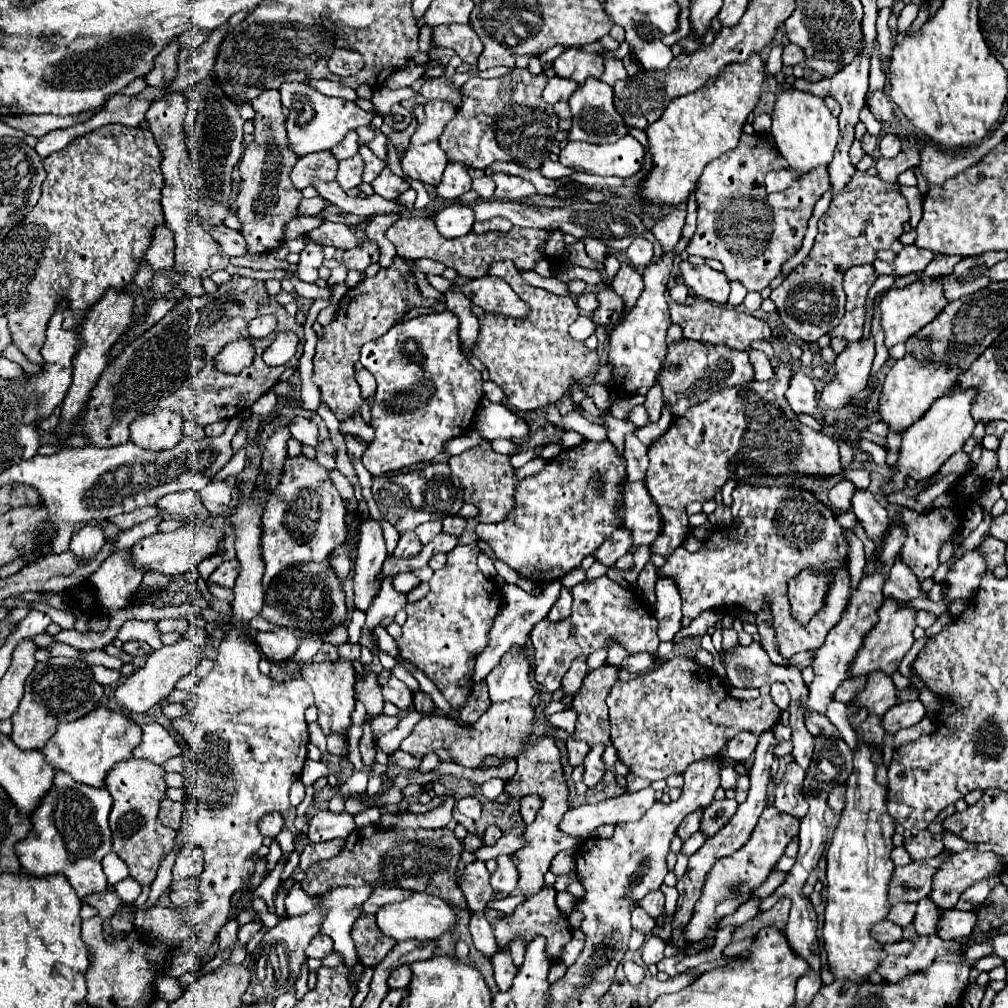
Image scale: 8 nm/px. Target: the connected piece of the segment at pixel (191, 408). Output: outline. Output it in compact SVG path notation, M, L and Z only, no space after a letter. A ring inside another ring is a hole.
M234 276L228 284L222 284L216 294L206 294L200 298L180 298L178 304L160 322L156 322L150 330L132 340L130 346L124 348L124 354L120 354L102 372L96 388L92 390L86 414L80 424L82 434L94 446L108 448L128 442L128 426L136 418L140 418L140 410L142 414L150 414L162 408L176 410L186 420L198 422L202 426L208 426L218 420L230 420L240 412L248 410L262 394L266 394L278 382L280 374L286 368L296 368L304 346L304 330L294 320L294 316L290 316L284 306L280 306L274 298L266 306L258 304L256 300L260 296L268 296L262 280ZM264 314L276 316L276 332L292 330L298 334L300 344L296 354L284 366L266 366L262 360L262 352L274 340L274 334L270 334L264 340L254 340L256 358L240 374L228 376L218 372L214 368L216 354L230 340L238 340L242 336L240 332L248 332L248 324L252 318Z

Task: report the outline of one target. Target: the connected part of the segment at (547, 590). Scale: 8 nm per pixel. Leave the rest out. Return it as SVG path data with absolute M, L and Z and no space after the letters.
M558 580L544 584L540 596L532 596L532 594L520 590L518 586L504 584L504 586L502 586L502 608L500 608L500 614L498 614L498 618L496 618L492 630L490 630L490 644L488 644L488 648L476 658L476 670L474 670L474 674L472 674L472 680L474 680L474 682L484 680L484 678L488 676L488 672L490 672L494 666L500 664L502 654L504 654L512 644L524 646L526 640L528 640L528 636L530 636L530 632L532 632L532 628L534 628L540 620L544 620L544 618L548 616L550 608L554 606L554 602L556 602L558 598L560 598L560 582L558 582Z

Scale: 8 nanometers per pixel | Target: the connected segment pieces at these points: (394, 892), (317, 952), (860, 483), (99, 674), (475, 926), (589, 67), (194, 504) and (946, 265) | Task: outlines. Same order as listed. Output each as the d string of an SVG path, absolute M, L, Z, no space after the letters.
M374 888L372 894L368 896L368 902L364 902L362 906L362 914L376 914L380 910L380 906L388 904L388 902L400 902L404 898L412 896L410 890L400 890L400 888Z
M318 934L316 938L312 938L312 942L306 948L306 958L324 958L332 952L332 940L328 936Z
M861 468L858 470L847 470L843 473L841 480L850 480L858 489L867 489L870 484L870 472Z
M94 666L94 674L96 674L96 682L106 686L106 684L116 684L120 680L120 672L118 670L108 670L104 666Z
M474 912L470 916L470 934L474 940L474 946L486 954L486 956L494 956L498 952L496 940L494 940L494 932L490 922L486 920L486 916L482 912Z
M568 48L554 60L554 70L560 78L570 78L582 84L590 76L600 78L604 74L604 58L602 54L588 54L578 48Z
M184 490L184 492L172 492L162 496L156 506L160 510L166 510L170 514L178 514L178 516L186 516L186 518L194 518L198 522L210 522L210 514L204 508L198 492L192 490Z
M936 256L936 258L928 264L928 270L924 270L924 274L930 276L930 278L948 276L948 274L952 274L954 266L956 266L960 260L962 260L960 256L940 256L940 258Z

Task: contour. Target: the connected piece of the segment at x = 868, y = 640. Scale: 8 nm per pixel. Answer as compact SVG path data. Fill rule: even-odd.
M886 598L884 604L882 604L882 608L878 610L880 622L878 622L878 624L872 628L872 632L864 638L864 646L862 646L862 650L858 652L858 656L856 656L856 660L854 660L854 666L850 668L850 676L852 676L852 678L868 676L868 674L872 674L872 670L884 670L884 674L892 676L892 674L898 670L898 666L900 666L904 654L912 648L912 642L914 642L912 630L916 628L914 614L916 614L914 610L898 608L894 600Z

